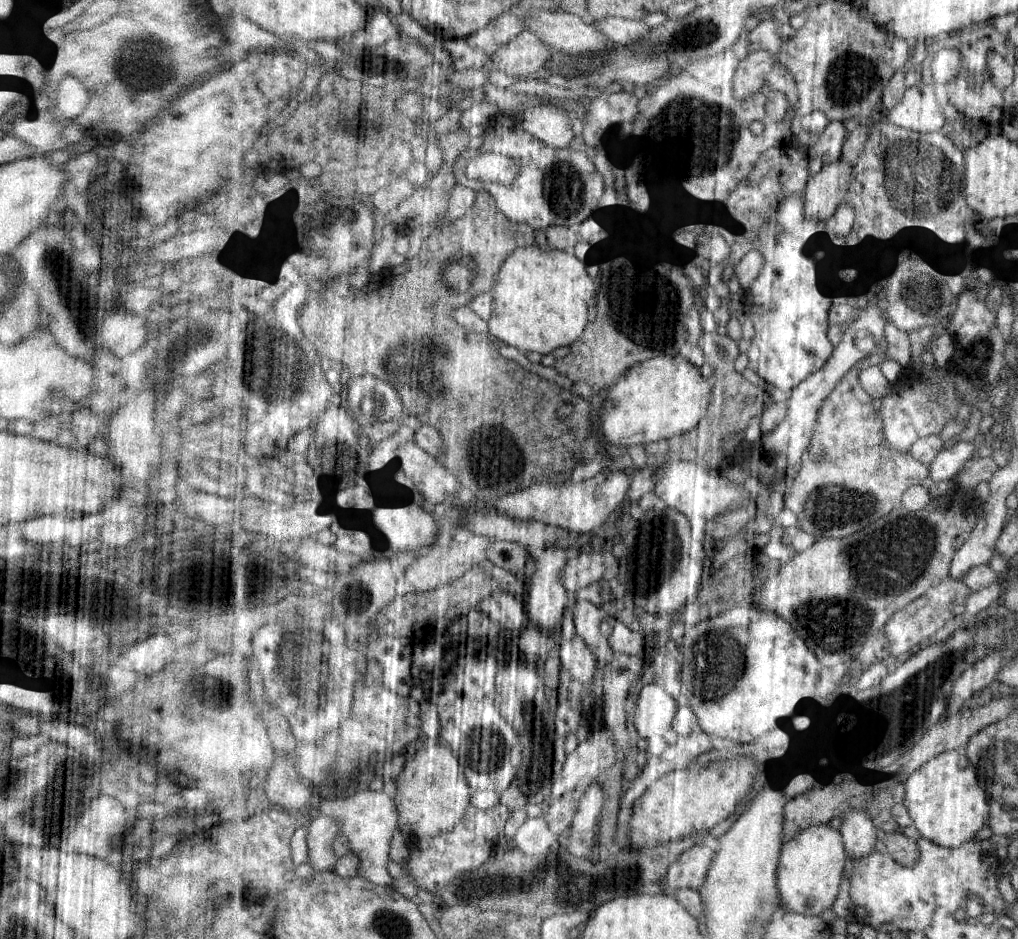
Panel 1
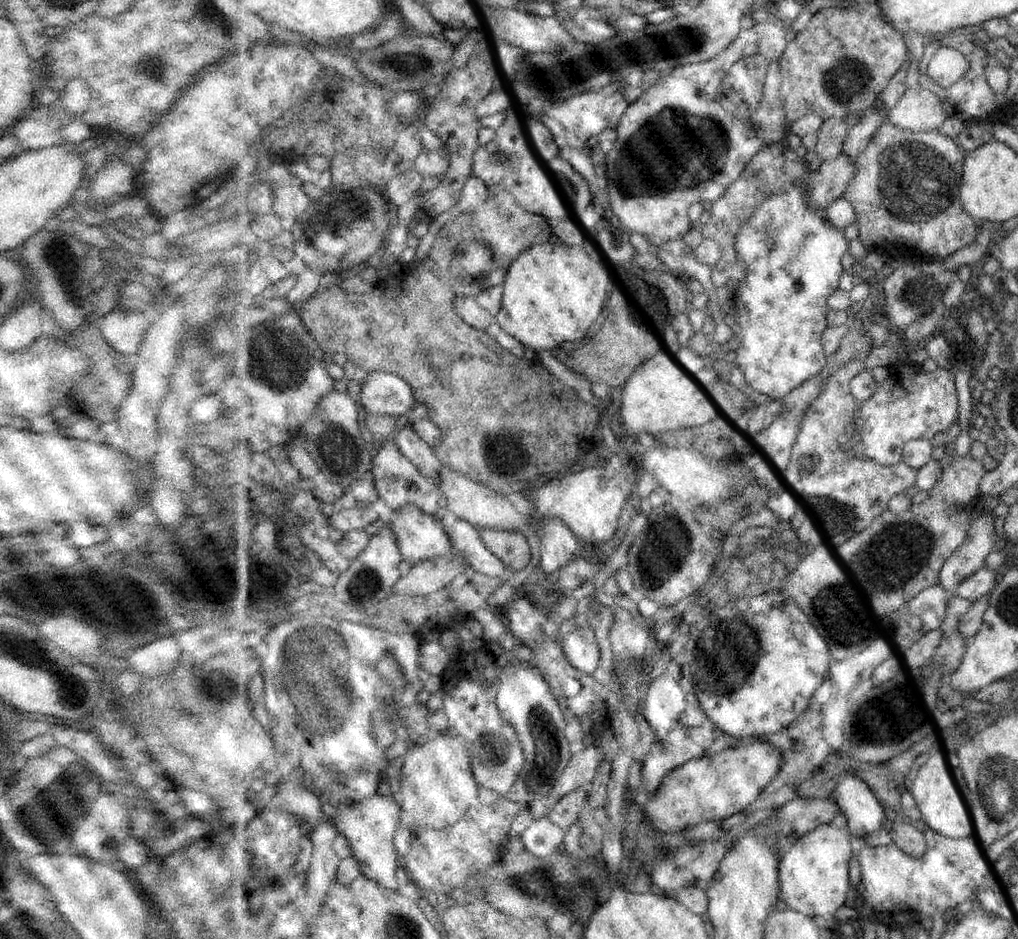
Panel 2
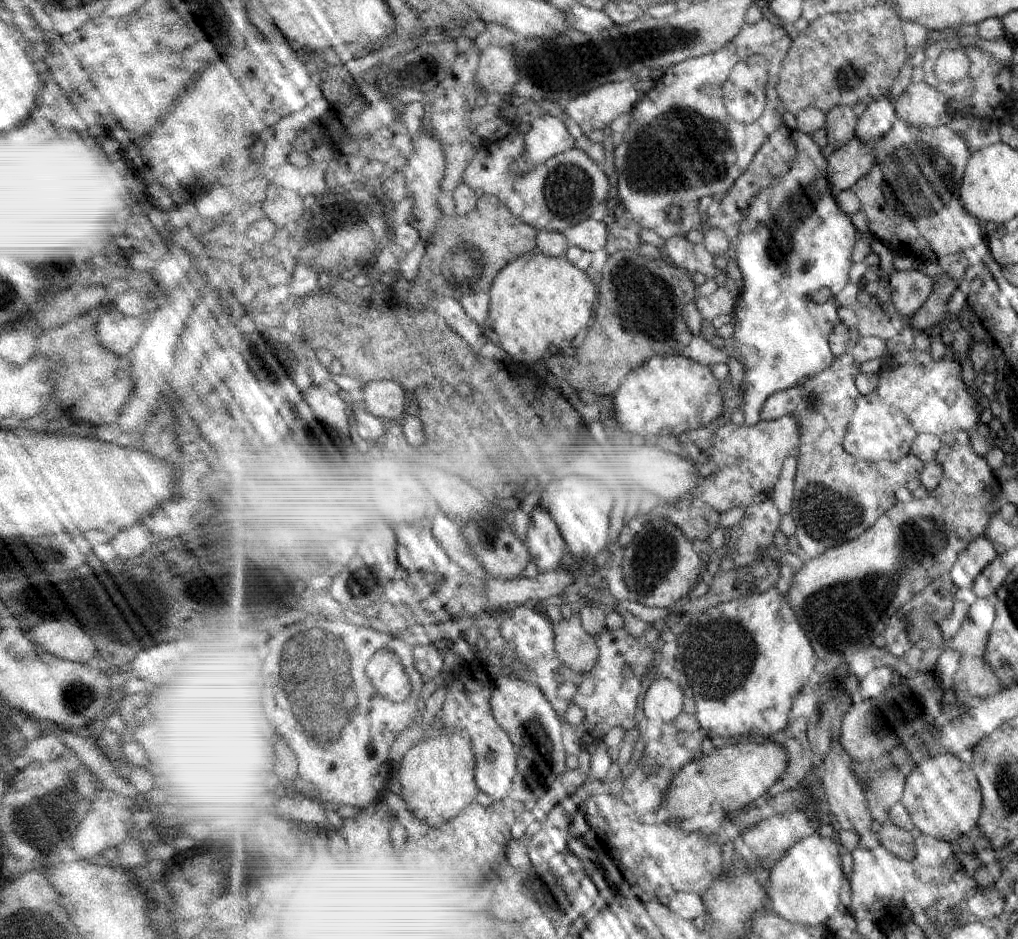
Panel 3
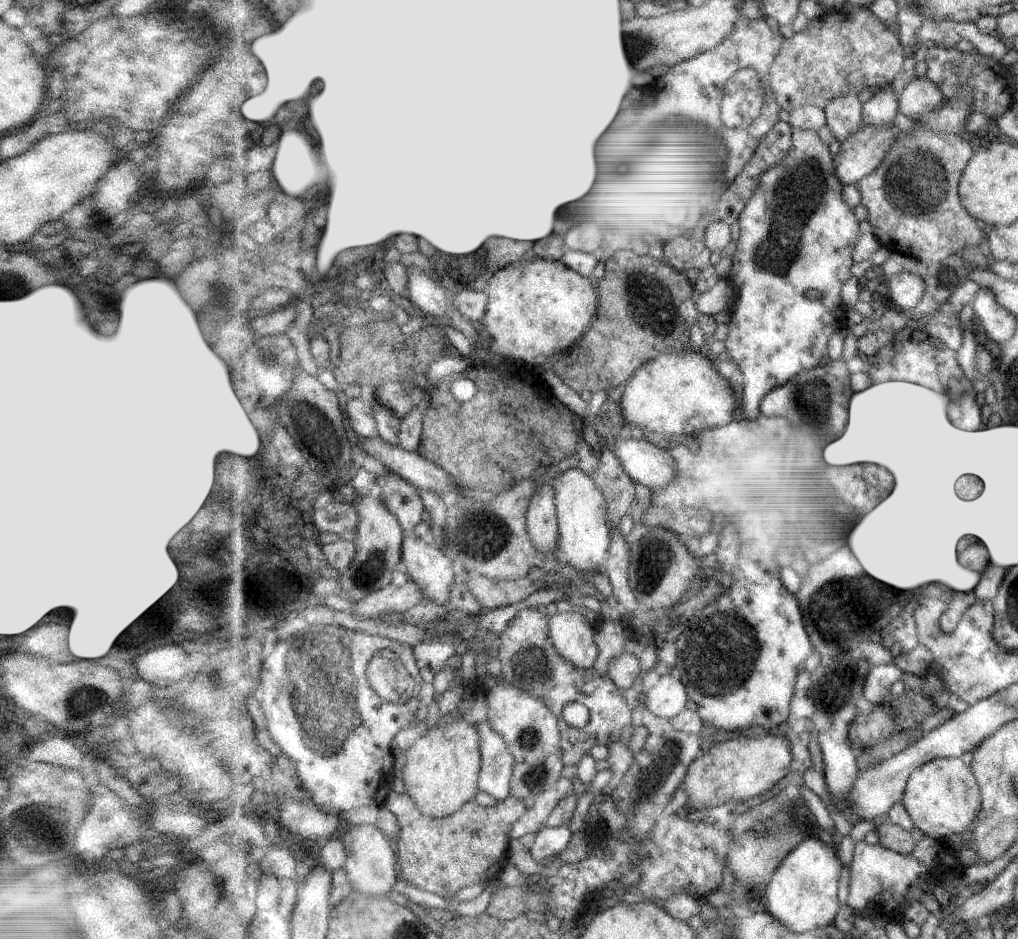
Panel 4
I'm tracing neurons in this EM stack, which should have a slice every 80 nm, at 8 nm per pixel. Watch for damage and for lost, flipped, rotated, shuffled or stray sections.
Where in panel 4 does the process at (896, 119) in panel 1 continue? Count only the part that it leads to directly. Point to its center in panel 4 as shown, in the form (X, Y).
(923, 97)

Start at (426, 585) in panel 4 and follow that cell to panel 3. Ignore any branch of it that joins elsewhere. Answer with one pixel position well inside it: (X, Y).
(418, 551)

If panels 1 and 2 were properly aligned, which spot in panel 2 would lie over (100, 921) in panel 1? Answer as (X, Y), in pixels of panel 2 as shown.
(101, 920)

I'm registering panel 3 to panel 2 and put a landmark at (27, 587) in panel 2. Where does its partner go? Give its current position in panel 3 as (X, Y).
(25, 588)

